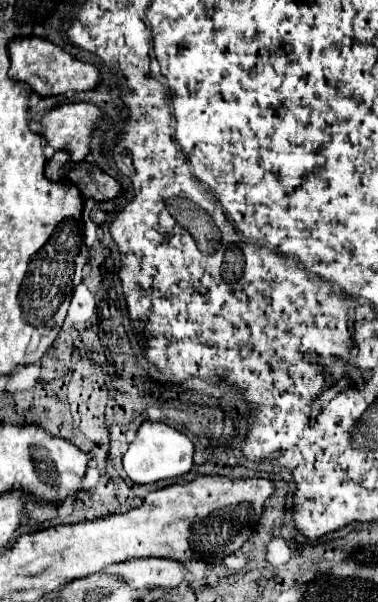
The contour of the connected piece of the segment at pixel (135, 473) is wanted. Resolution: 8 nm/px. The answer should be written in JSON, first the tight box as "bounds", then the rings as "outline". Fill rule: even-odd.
{"bounds":[122,421,194,483],"outline":[[[144,421],[136,433],[136,439],[130,443],[128,451],[124,453],[122,465],[126,475],[134,483],[154,483],[188,473],[192,469],[192,455],[194,455],[194,445],[184,433],[180,433],[178,429],[166,423]]]}

